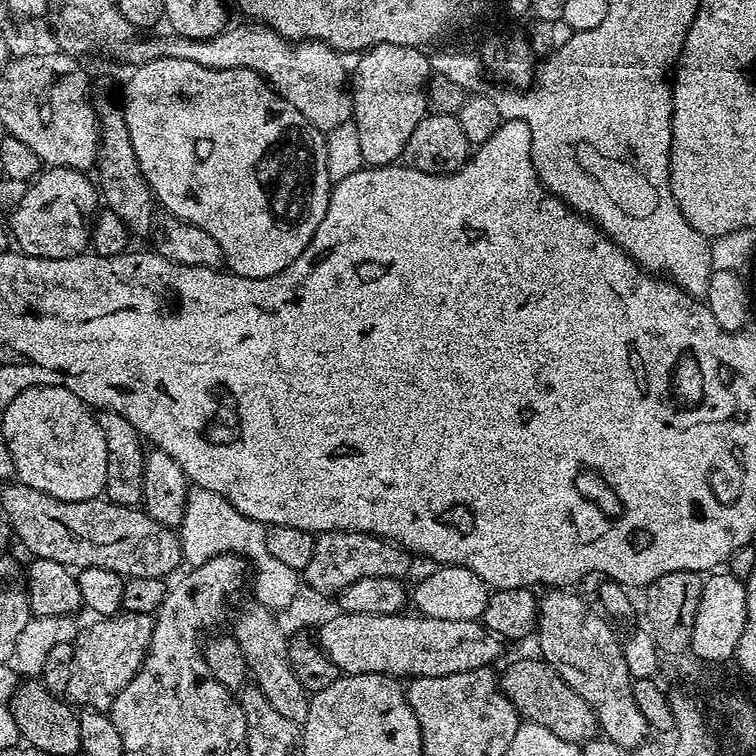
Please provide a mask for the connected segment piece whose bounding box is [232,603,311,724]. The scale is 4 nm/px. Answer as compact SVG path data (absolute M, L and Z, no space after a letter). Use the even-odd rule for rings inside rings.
M258 603L250 604L244 615L232 629L232 634L242 647L242 654L246 658L249 673L255 685L262 690L263 696L268 698L273 707L291 721L302 724L309 713L310 694L298 681L294 668L290 666L288 641L281 626L276 622L277 617L271 609L262 607Z

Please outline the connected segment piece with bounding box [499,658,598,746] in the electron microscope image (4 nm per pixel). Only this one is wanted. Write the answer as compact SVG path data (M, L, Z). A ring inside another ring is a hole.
M542 658L536 660L516 660L505 672L499 673L500 689L510 698L510 702L527 723L546 726L550 734L558 734L571 744L581 746L598 736L596 715L592 707L582 698L582 694L570 690L566 682Z

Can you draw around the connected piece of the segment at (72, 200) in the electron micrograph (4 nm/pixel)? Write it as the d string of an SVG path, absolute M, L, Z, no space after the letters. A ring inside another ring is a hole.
M49 167L41 171L31 181L26 190L26 198L11 211L10 231L15 247L25 256L41 256L47 260L61 260L71 256L79 256L89 247L92 238L92 222L98 211L98 188L91 175L78 168Z

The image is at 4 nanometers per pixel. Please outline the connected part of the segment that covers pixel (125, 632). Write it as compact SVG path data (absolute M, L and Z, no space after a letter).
M121 611L111 618L100 618L95 622L97 624L89 628L81 627L77 631L74 641L74 674L70 674L66 696L81 709L108 712L114 698L118 698L134 674L138 674L148 653L156 621L146 614Z

